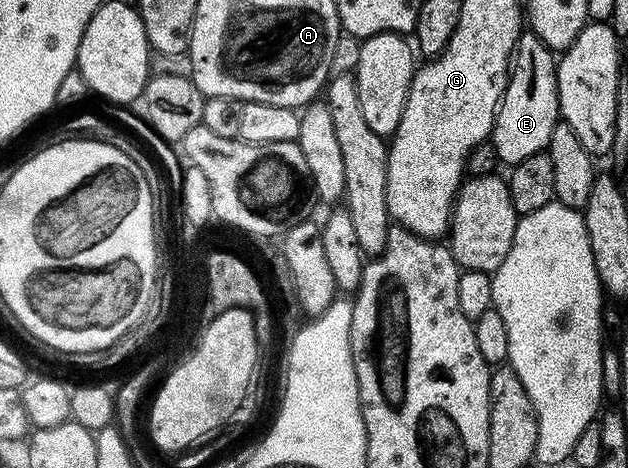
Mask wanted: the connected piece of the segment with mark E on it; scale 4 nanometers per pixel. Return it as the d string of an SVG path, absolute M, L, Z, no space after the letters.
M524 31L515 43L507 89L499 100L495 125L489 137L489 144L495 147L496 154L507 166L519 164L525 158L544 151L553 138L553 130L561 123L556 67L556 53L545 46L545 42L541 42L534 32Z

